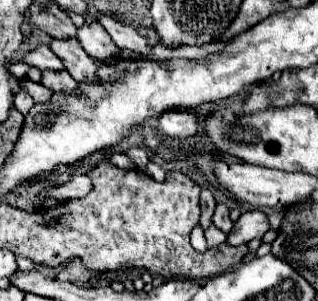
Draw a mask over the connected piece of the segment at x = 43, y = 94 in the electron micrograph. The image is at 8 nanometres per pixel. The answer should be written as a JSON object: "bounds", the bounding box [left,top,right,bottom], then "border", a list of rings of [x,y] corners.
{"bounds":[19,78,53,102],"border":[[[19,78],[19,84],[21,84],[21,88],[27,88],[27,92],[33,96],[35,102],[47,102],[49,96],[53,94],[53,92],[47,90],[43,84],[35,84],[35,82],[31,82],[31,80]]]}

